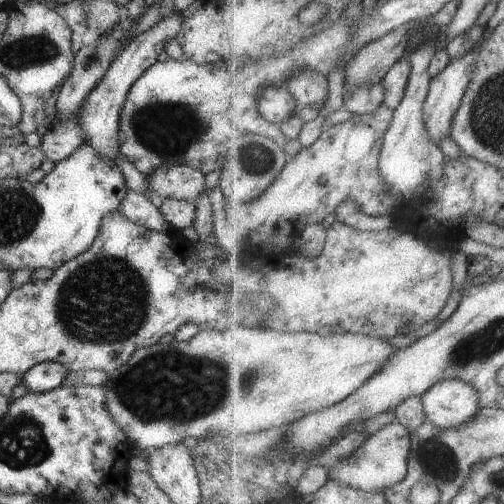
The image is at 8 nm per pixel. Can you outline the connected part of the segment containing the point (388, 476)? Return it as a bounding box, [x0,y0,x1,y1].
[328,420,412,491]

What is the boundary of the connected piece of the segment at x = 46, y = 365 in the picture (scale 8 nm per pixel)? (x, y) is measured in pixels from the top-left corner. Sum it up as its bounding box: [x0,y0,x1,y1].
[21,361,67,393]

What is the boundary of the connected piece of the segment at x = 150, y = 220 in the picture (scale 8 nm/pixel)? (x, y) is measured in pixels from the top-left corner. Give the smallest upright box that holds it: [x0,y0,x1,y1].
[118,190,172,233]

